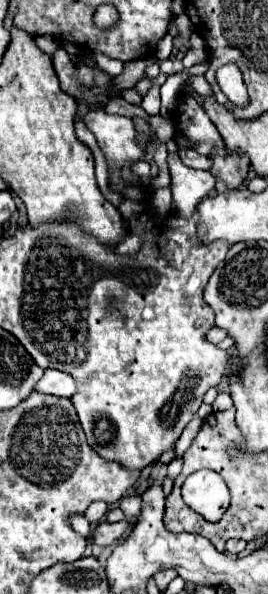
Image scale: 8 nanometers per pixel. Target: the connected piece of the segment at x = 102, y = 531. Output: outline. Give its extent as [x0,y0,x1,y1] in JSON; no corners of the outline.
[92,518,128,546]

